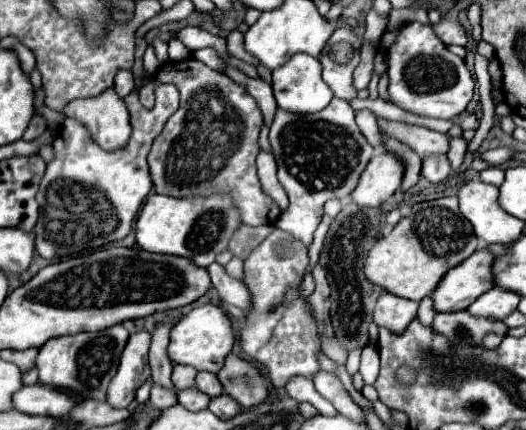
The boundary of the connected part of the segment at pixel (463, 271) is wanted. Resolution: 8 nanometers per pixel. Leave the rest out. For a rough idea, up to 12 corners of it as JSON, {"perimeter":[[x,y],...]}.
{"perimeter":[[478,249],[430,293],[434,311],[464,311],[492,289],[490,251]]}

